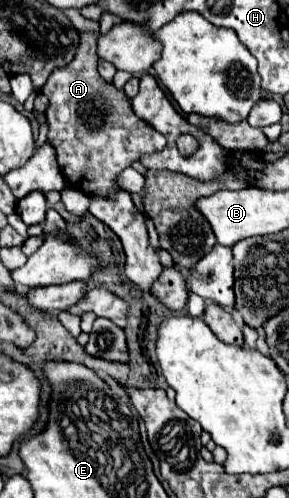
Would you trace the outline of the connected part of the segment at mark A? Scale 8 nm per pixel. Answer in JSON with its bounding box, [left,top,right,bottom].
[41,32,167,196]

